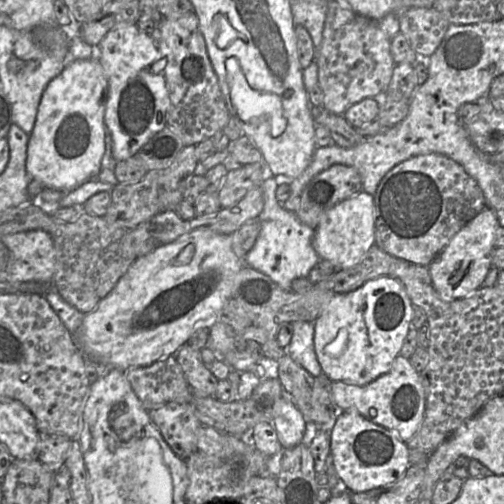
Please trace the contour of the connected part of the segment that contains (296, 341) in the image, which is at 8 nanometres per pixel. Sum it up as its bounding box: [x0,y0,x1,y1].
[286,321,322,377]

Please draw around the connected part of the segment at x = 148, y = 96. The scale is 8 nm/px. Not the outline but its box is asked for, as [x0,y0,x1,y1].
[95,23,169,161]

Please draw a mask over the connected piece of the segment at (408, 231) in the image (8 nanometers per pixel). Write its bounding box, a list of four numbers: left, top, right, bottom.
[373,153,486,267]

